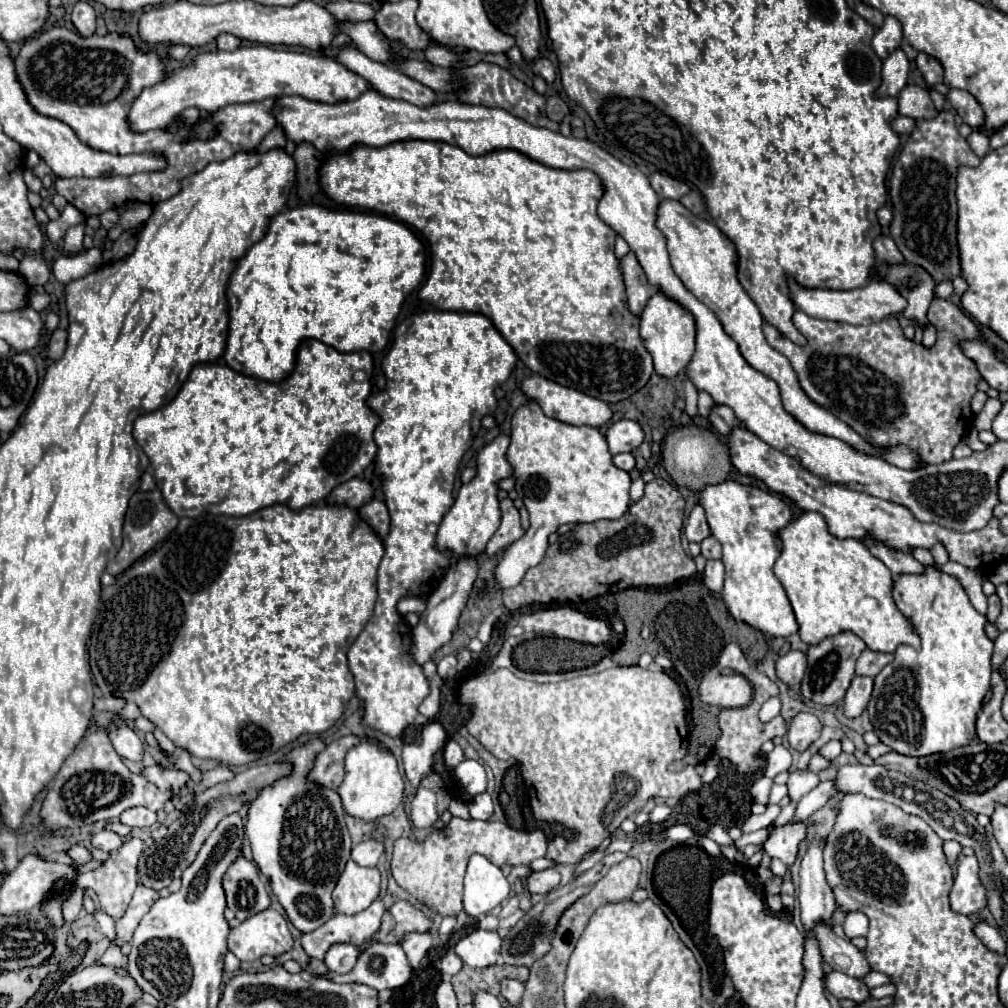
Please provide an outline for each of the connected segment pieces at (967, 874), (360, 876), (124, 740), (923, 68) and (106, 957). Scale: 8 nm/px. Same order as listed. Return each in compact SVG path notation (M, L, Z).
M964 856L958 862L954 886L950 892L950 904L954 912L978 914L986 906L986 890L978 880L978 860L976 856Z
M348 862L332 892L336 914L352 916L366 910L378 898L378 892L380 872L376 868L362 868L354 862Z
M116 726L110 730L110 740L116 748L116 752L128 760L140 762L144 754L144 746L140 742L140 736L130 726Z
M918 54L918 58L916 58L916 66L918 66L918 70L922 72L922 76L924 76L924 80L926 80L926 84L928 86L934 86L934 84L940 84L942 82L942 76L944 76L944 70L942 70L942 66L938 64L938 60L934 60L934 58L930 58L928 54Z
M110 946L110 948L100 956L98 964L104 964L104 966L124 966L124 964L126 964L126 956L120 952L120 948Z

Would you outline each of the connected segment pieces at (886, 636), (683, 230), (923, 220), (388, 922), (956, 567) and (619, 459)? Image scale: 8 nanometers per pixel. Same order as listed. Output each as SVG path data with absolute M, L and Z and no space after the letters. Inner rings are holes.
M804 512L802 516L798 516L780 532L780 540L782 554L774 564L774 574L782 582L792 602L802 642L806 642L808 646L816 646L828 636L836 636L840 632L854 632L866 642L866 648L874 652L894 652L900 644L910 644L914 648L920 644L912 620L908 620L896 608L896 602L892 598L892 572L878 558L874 558L860 540L840 540L832 536L828 532L826 520L818 512Z
M662 200L660 208L656 212L656 228L660 228L660 232L666 236L670 262L672 262L672 268L678 274L678 278L684 282L684 286L702 304L706 304L718 316L718 320L722 322L726 334L738 344L738 348L740 348L742 356L746 358L746 362L752 368L756 368L762 374L766 374L768 378L772 378L780 386L784 408L798 422L802 422L812 432L820 432L820 434L826 434L826 436L840 438L840 440L844 440L846 444L854 446L860 452L880 456L880 458L888 460L890 464L894 464L898 468L908 468L908 470L910 468L918 468L916 456L906 446L896 446L896 448L890 448L888 452L882 452L882 448L876 448L876 446L868 444L848 424L844 424L840 418L836 418L834 414L830 414L822 406L814 404L804 394L804 390L800 388L796 372L792 370L788 358L782 356L778 350L774 350L766 342L764 332L762 332L762 324L764 324L762 314L760 314L758 306L754 304L754 300L744 292L742 284L738 282L738 252L736 252L736 246L734 246L734 242L730 238L726 238L720 232L720 228L716 228L716 224L710 224L710 222L694 216L678 200Z
M940 112L934 120L916 120L916 128L902 148L890 178L894 220L892 238L910 264L920 264L934 282L962 276L958 250L958 204L956 172L960 166L976 166L980 158L958 134L952 112Z
M394 902L382 918L382 928L372 942L400 942L406 932L428 932L430 920L410 902Z
M952 560L948 564L944 564L944 566L938 566L938 568L944 570L944 572L948 572L948 574L952 574L952 576L956 576L960 580L960 584L964 586L964 590L966 590L966 594L970 598L970 604L978 612L986 614L986 596L982 592L982 584L986 580L984 572L976 572L972 568L964 568L962 564L956 564Z
M614 454L612 464L616 464L616 468L620 468L620 470L630 472L634 468L634 456L632 454Z

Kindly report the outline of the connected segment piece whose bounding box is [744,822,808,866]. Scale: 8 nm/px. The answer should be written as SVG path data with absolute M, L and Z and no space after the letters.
M788 822L784 826L770 826L770 836L760 846L748 845L744 850L744 857L749 859L758 848L768 854L770 858L780 858L786 866L792 866L798 856L798 846L808 834L806 822Z

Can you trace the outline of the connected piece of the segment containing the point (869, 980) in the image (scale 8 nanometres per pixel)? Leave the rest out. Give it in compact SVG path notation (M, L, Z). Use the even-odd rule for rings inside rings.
M870 972L862 980L864 980L864 984L868 988L876 988L876 986L882 986L882 984L892 984L892 978L890 976L884 976L882 972Z

